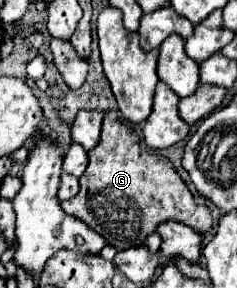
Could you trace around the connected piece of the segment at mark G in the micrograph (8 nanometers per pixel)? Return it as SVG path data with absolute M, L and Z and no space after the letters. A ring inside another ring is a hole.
M106 111L102 139L88 151L88 157L90 163L80 177L80 191L76 197L62 201L62 209L98 231L118 251L146 245L146 237L156 233L164 221L184 223L200 235L212 229L208 207L194 203L194 195L168 159L164 163L160 155L152 155L140 147L138 135L118 121L116 111Z

